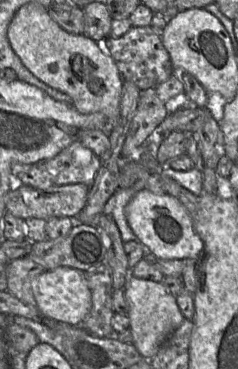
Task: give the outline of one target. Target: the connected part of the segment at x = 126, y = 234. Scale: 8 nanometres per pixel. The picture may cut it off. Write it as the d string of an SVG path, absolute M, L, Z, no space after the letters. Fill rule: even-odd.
M136 181L133 186L129 188L119 188L113 196L108 200L103 213L112 216L114 219L123 242L137 240L132 229L128 225L125 216L125 207L131 198L140 190L145 189L143 181Z

